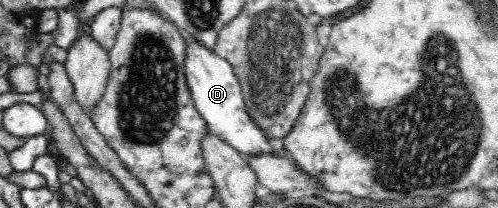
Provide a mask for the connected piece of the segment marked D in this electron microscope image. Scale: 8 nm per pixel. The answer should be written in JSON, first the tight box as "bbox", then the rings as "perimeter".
{"bbox":[180,33,287,157],"perimeter":[[[187,33],[180,34],[185,37],[185,43],[188,45],[184,59],[187,86],[190,88],[190,95],[198,113],[206,120],[209,131],[233,147],[241,156],[262,155],[262,153],[270,155],[283,153],[282,157],[287,155],[286,148],[276,150],[270,145],[268,134],[248,114],[244,94],[231,63],[215,51],[192,40]]]}

